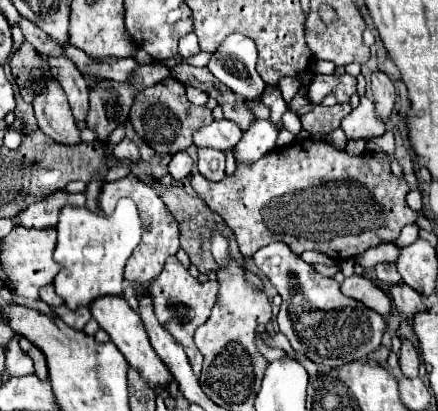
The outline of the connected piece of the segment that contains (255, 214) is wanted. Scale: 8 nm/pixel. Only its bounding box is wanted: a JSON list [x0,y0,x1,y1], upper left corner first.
[193,131,419,259]

